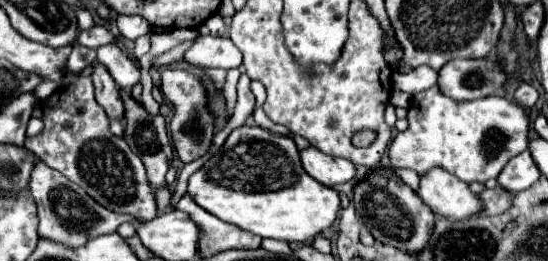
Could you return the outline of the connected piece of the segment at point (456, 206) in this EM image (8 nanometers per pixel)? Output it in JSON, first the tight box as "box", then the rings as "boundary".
{"box":[419,169,481,221],"boundary":[[[431,169],[421,177],[419,195],[431,207],[435,217],[461,221],[481,213],[481,197],[475,195],[467,183],[443,169]]]}

